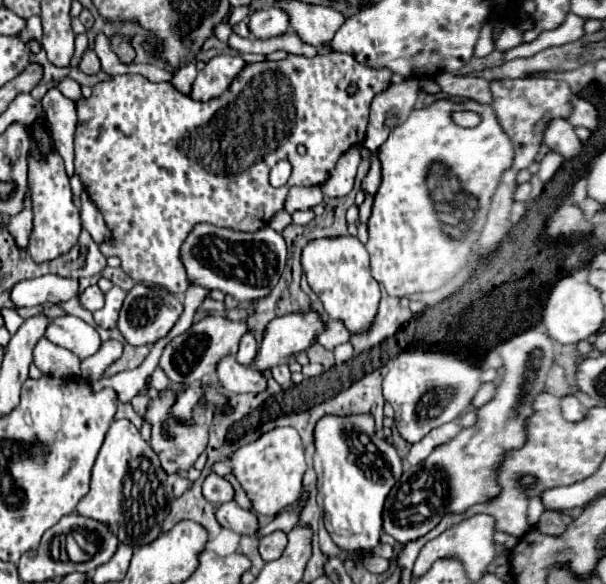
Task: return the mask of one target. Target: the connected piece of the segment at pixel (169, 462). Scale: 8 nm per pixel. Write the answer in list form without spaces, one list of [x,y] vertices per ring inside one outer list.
[[[168,389],[164,393],[160,393],[148,407],[146,411],[146,419],[150,421],[152,425],[152,439],[150,439],[150,445],[152,449],[158,453],[160,457],[160,463],[164,467],[164,471],[168,475],[174,475],[174,473],[180,473],[180,471],[188,471],[194,461],[198,459],[198,455],[206,449],[206,443],[208,443],[208,425],[206,425],[206,419],[204,419],[204,411],[206,411],[206,403],[202,401],[196,411],[194,411],[194,421],[192,423],[182,423],[182,421],[176,421],[168,415],[168,409],[170,405],[174,403],[174,397],[176,397],[176,391],[174,389]]]

